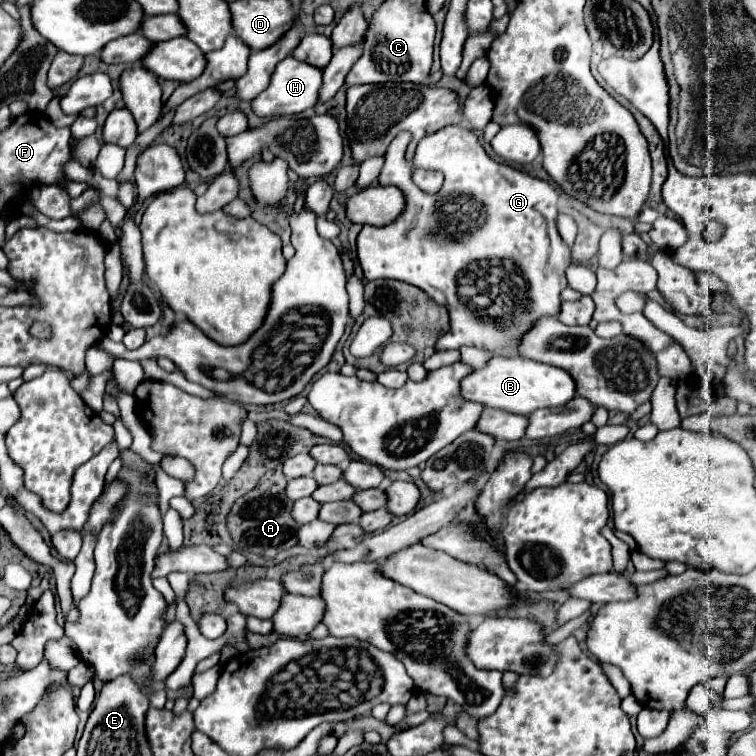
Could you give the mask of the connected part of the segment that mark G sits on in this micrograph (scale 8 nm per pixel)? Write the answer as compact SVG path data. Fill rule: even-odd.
M449 125L449 127L445 127L445 129L441 129L441 131L433 133L433 135L423 137L423 139L419 141L419 145L417 145L417 153L415 153L415 159L413 159L413 161L407 161L407 159L405 159L405 149L407 149L407 143L403 143L403 133L399 133L399 135L391 141L391 145L387 147L385 163L383 163L383 169L381 169L381 175L379 175L379 185L395 185L395 187L399 187L399 189L405 193L407 207L405 207L403 215L399 215L399 217L395 219L395 223L391 223L391 225L387 225L387 227L363 225L363 229L361 229L359 235L357 235L357 259L359 259L359 265L361 265L361 269L363 269L365 281L375 281L375 279L397 279L397 281L407 281L407 283L417 285L419 289L423 289L433 301L445 305L445 307L449 309L449 315L451 315L451 331L437 339L437 343L435 343L435 349L437 349L437 351L461 349L461 347L465 347L465 345L475 345L475 347L489 349L489 351L497 351L499 347L511 347L511 345L515 345L515 341L519 339L519 335L523 335L523 333L527 331L527 327L531 327L531 323L533 323L535 319L539 319L539 317L543 317L543 315L559 315L559 295L561 295L561 291L567 287L565 269L571 265L571 251L569 251L569 247L563 243L563 239L561 239L561 235L557 233L557 227L555 227L557 199L559 199L559 193L557 193L555 185L549 183L549 181L531 177L531 175L527 175L527 173L523 173L523 171L519 171L519 169L513 169L513 167L505 165L505 163L497 163L495 159L491 159L491 157L485 153L485 149L481 147L477 135L475 135L471 129L457 127L457 125ZM413 167L423 167L423 169L437 169L437 171L441 171L441 173L445 175L445 183L443 183L441 191L439 191L437 195L427 195L427 193L423 193L423 191L413 183L413 179L411 179ZM481 207L483 207L483 227L479 227L479 231L467 231L467 229L473 225L473 219L481 219ZM455 217L457 217L457 233L461 233L461 235L455 235L455 233L449 231L449 223L451 223L451 219L455 221ZM525 293L527 293L527 307L523 307L523 311L515 311L515 315L511 315L513 309L515 309L517 305L523 305ZM459 299L461 299L471 311L475 311L479 317L491 317L491 319L495 319L495 323L503 323L503 321L507 321L507 319L509 319L509 321L503 323L503 327L495 327L495 323L491 323L491 319L479 319L477 315L471 315L471 311L467 311L467 307L463 307L463 303L459 303Z

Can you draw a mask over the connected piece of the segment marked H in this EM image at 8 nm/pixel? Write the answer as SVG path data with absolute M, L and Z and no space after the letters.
M287 55L287 59L283 59L277 65L269 87L263 93L259 93L251 105L253 105L255 115L267 117L267 119L279 117L279 115L297 115L297 113L303 113L317 105L321 85L323 85L323 69L319 69L311 63L299 61L293 55Z

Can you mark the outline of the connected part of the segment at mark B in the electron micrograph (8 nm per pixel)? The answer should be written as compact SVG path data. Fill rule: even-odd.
M493 357L487 367L473 371L461 383L461 393L465 399L479 401L485 407L495 407L511 411L517 415L531 415L541 407L561 407L577 397L573 377L559 367L529 361L523 357Z

